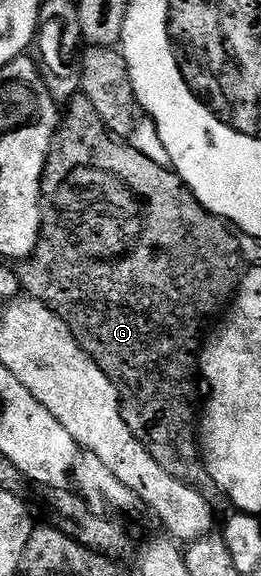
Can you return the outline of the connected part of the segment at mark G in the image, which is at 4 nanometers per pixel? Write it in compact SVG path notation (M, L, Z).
M82 94L71 97L65 108L65 123L51 142L51 152L47 155L47 165L43 171L42 201L43 225L39 231L35 252L29 260L22 261L17 268L20 289L34 299L43 301L47 308L53 309L63 319L65 326L69 326L75 341L90 354L93 362L97 362L99 369L115 383L125 426L129 426L129 430L138 438L141 446L149 450L157 466L161 466L161 470L173 474L173 478L185 482L193 490L200 492L209 502L215 502L215 499L220 499L221 493L213 482L209 470L203 465L203 453L197 435L197 421L201 416L199 354L205 333L212 327L211 319L215 315L218 317L234 301L239 284L244 278L245 248L242 243L239 245L240 237L219 217L205 210L205 206L201 206L201 202L191 192L191 187L175 171L157 166L157 163L145 158L145 155L139 153L130 143L116 138L107 129L105 122L101 122L101 114L93 110L93 102L89 102L89 98Z

